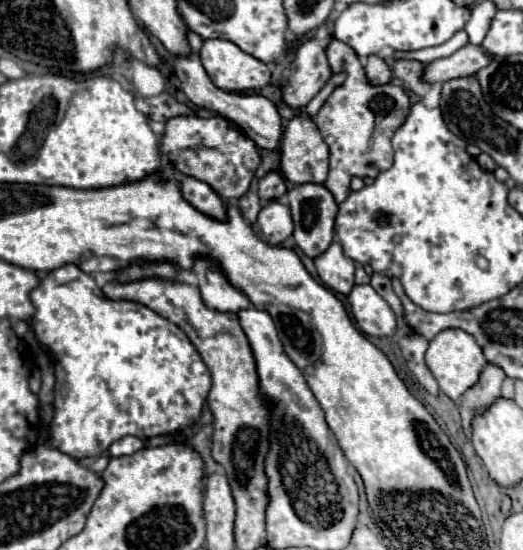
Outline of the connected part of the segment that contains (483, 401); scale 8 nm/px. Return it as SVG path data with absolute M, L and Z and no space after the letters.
M486 364L484 372L480 374L480 380L476 386L472 386L460 400L460 416L462 416L462 428L466 438L470 440L470 426L472 420L478 414L484 414L498 398L500 398L500 386L502 380L506 378L506 374L494 366L494 364Z

